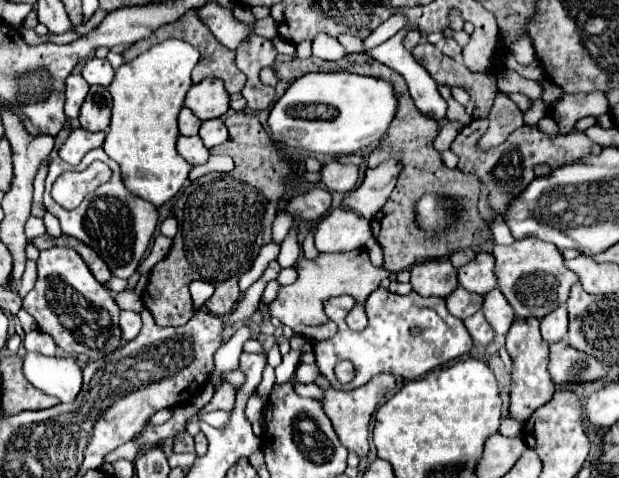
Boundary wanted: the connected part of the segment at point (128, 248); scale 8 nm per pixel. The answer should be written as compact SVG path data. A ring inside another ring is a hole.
M102 147L92 151L93 161L100 160L110 165L112 179L108 183L104 183L100 189L96 189L92 195L88 195L88 199L82 201L78 209L66 211L64 207L60 207L52 199L51 190L56 178L65 171L73 170L74 167L57 157L48 165L44 183L44 206L48 213L52 213L52 215L56 215L60 219L60 227L62 227L64 235L76 237L82 243L86 243L88 247L92 247L106 261L106 265L112 269L112 273L116 277L128 279L136 271L138 263L144 257L148 241L150 241L150 237L152 237L152 233L156 229L156 223L158 223L158 211L156 211L154 205L150 205L150 201L142 201L140 197L134 197L134 193L130 193L122 185L122 175L120 175L118 163L112 161Z

